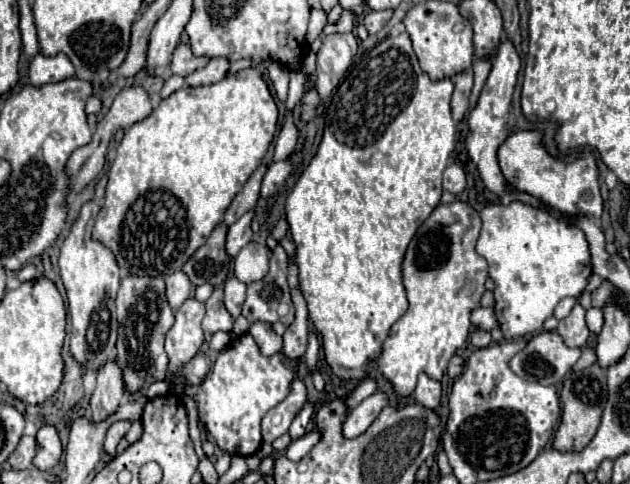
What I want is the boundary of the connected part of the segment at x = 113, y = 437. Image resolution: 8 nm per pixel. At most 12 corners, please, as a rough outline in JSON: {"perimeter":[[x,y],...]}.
{"perimeter":[[130,420],[114,422],[106,432],[104,450],[114,456],[116,444],[130,430]]}

